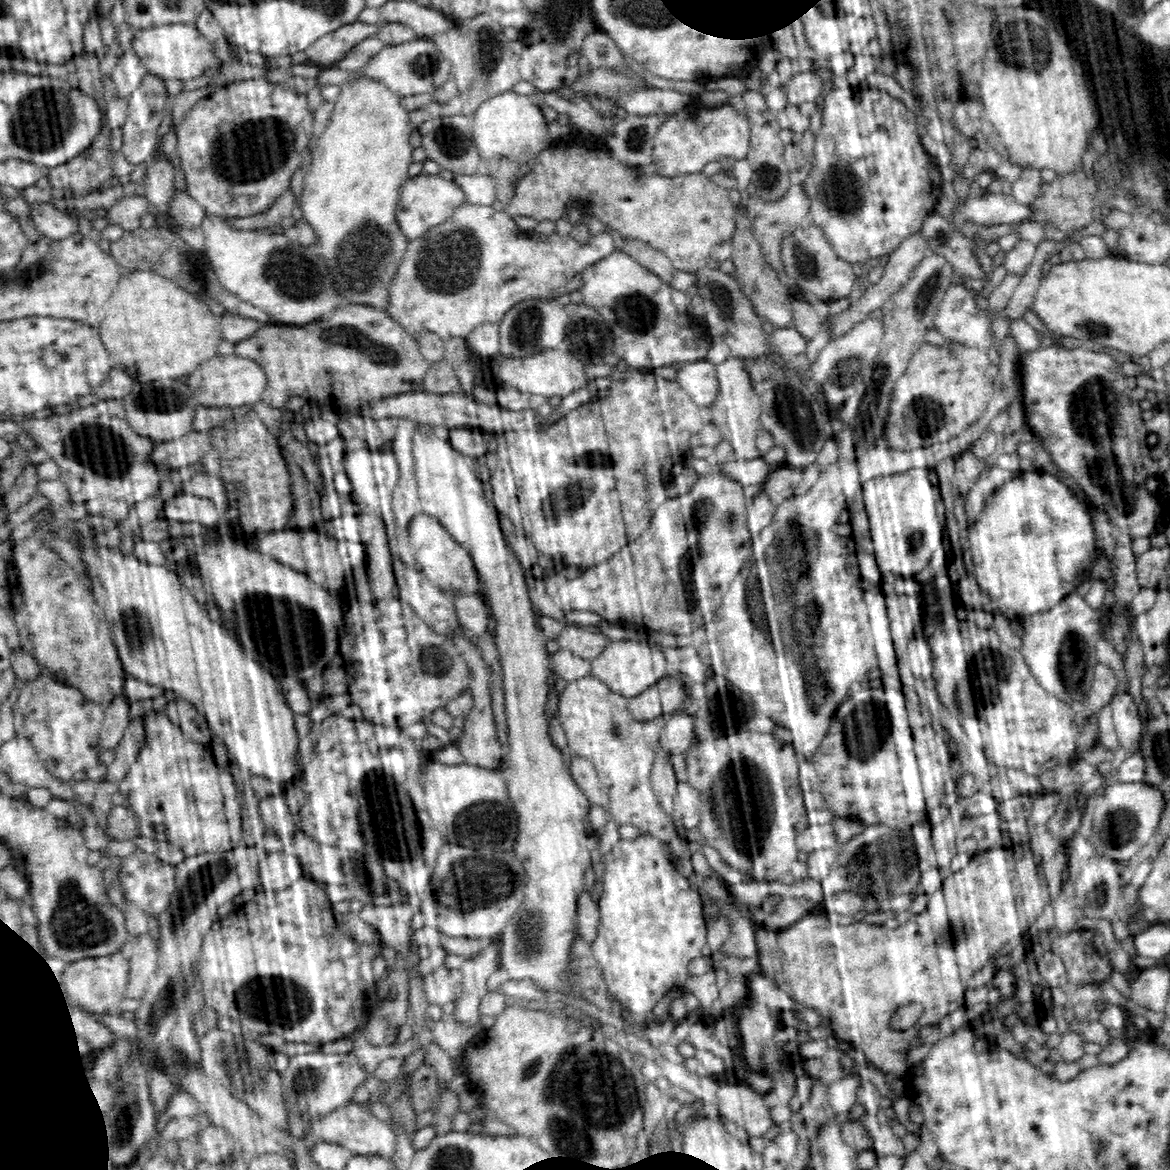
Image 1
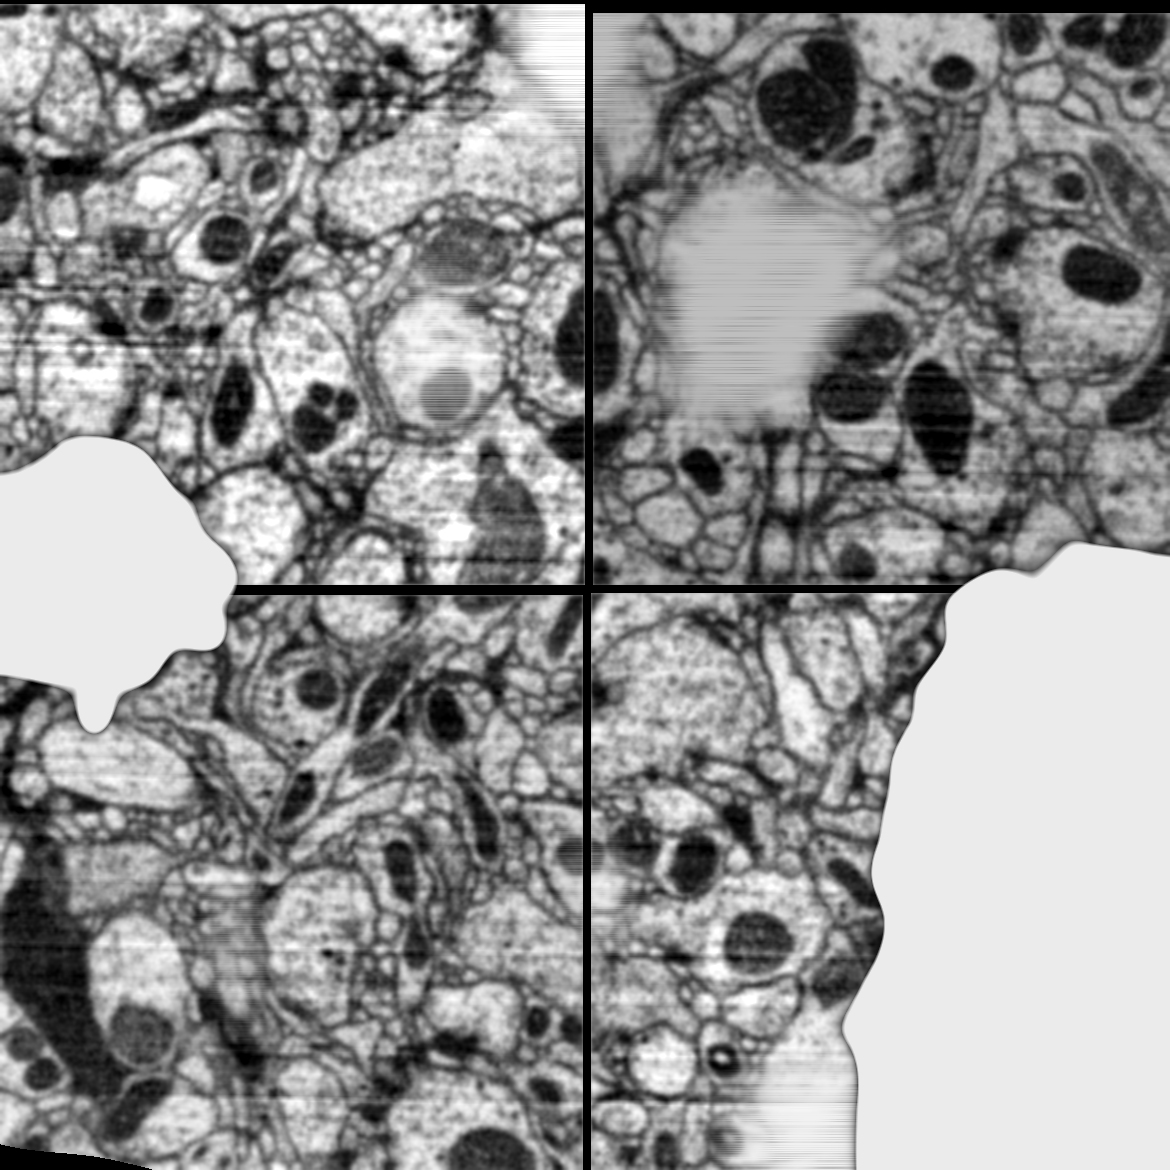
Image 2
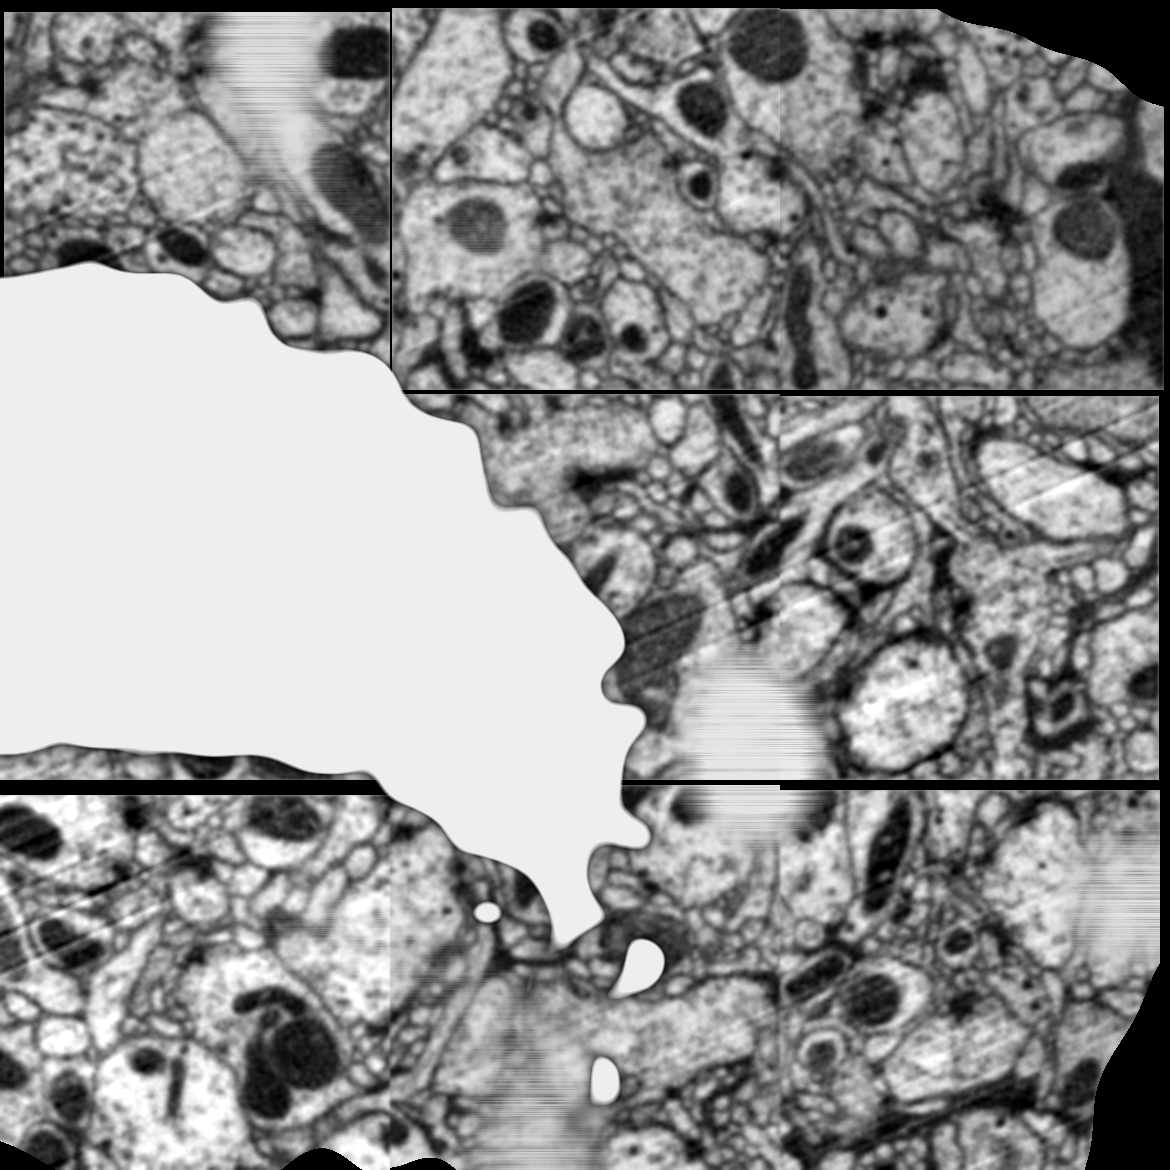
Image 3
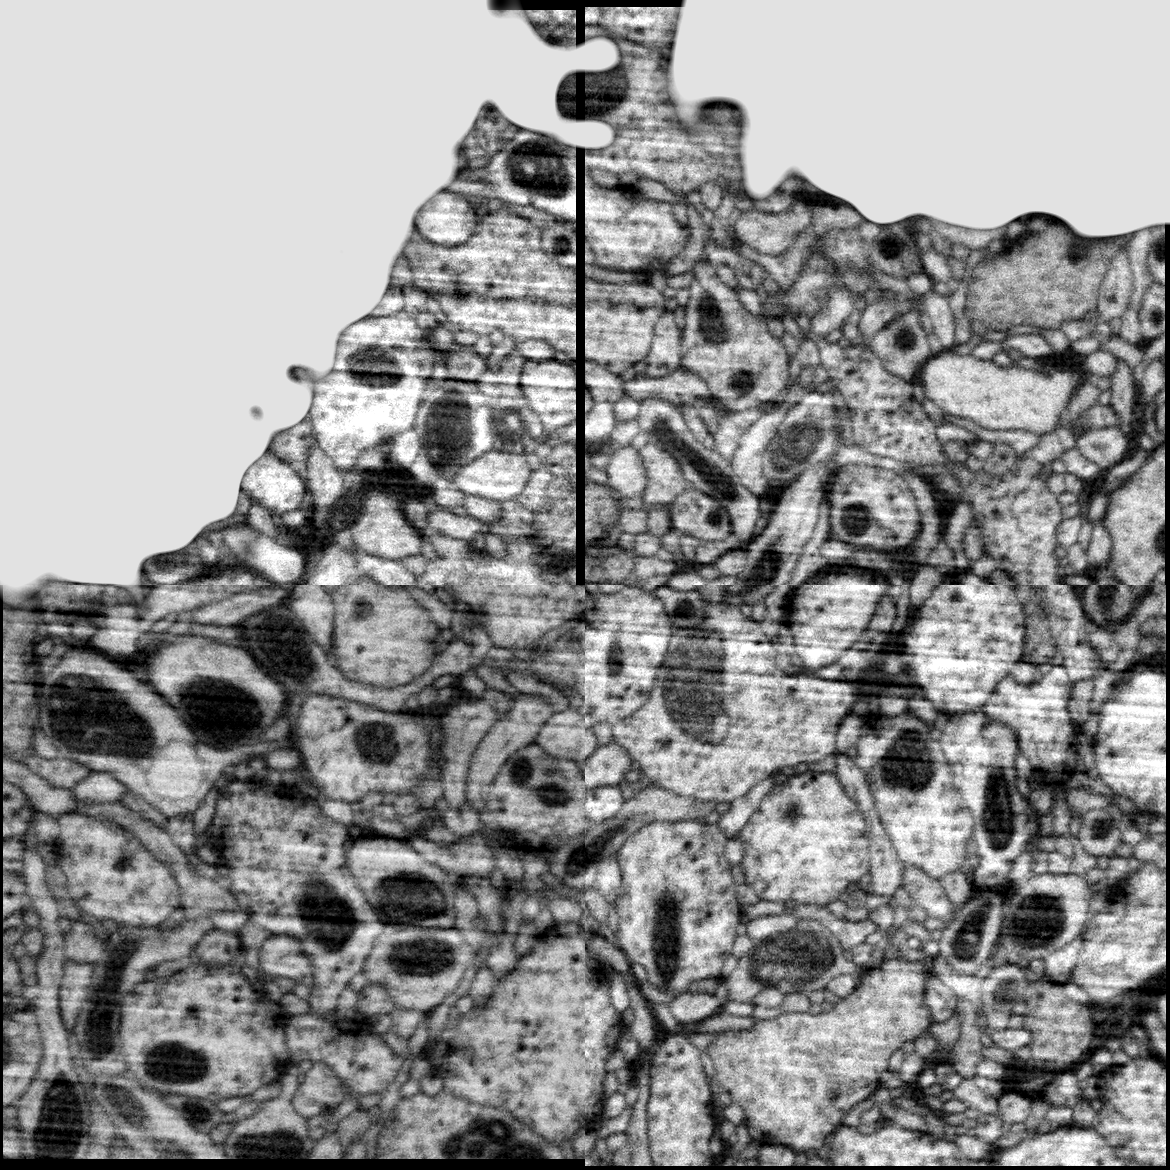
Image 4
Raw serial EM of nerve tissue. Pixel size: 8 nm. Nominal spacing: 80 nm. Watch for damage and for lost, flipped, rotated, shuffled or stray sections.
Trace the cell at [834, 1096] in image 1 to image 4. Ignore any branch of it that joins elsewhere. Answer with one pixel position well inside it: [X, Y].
[775, 1159]

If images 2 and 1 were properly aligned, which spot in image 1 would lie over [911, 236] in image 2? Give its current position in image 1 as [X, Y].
[460, 995]

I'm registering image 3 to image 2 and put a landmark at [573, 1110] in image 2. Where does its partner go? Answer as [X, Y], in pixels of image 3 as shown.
[679, 86]

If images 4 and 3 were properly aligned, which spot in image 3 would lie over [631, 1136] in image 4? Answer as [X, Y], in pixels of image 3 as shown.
[427, 1049]

